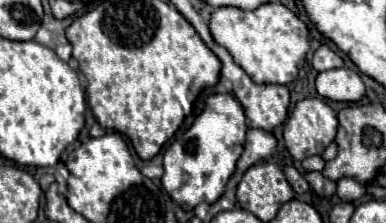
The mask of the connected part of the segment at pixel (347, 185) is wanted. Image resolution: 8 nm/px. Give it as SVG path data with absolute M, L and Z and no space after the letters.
M343 177L337 183L337 195L343 201L355 201L355 199L363 197L363 193L365 193L365 187L361 183L357 183L355 179L351 179L351 177Z

